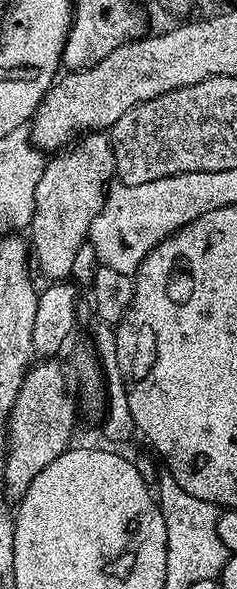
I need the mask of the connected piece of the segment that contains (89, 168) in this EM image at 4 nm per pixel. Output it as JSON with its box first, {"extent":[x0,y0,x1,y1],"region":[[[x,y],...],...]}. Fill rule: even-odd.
{"extent":[28,131,115,282],"region":[[[102,131],[79,136],[73,145],[65,151],[55,152],[47,160],[44,175],[40,175],[40,183],[36,183],[34,214],[28,226],[28,234],[30,233],[28,241],[32,246],[32,257],[36,262],[37,272],[39,269],[44,276],[50,277],[46,279],[51,282],[61,281],[73,274],[76,251],[81,245],[87,244],[92,219],[96,215],[100,215],[100,207],[104,207],[107,188],[115,177],[112,143],[109,136]]]}

